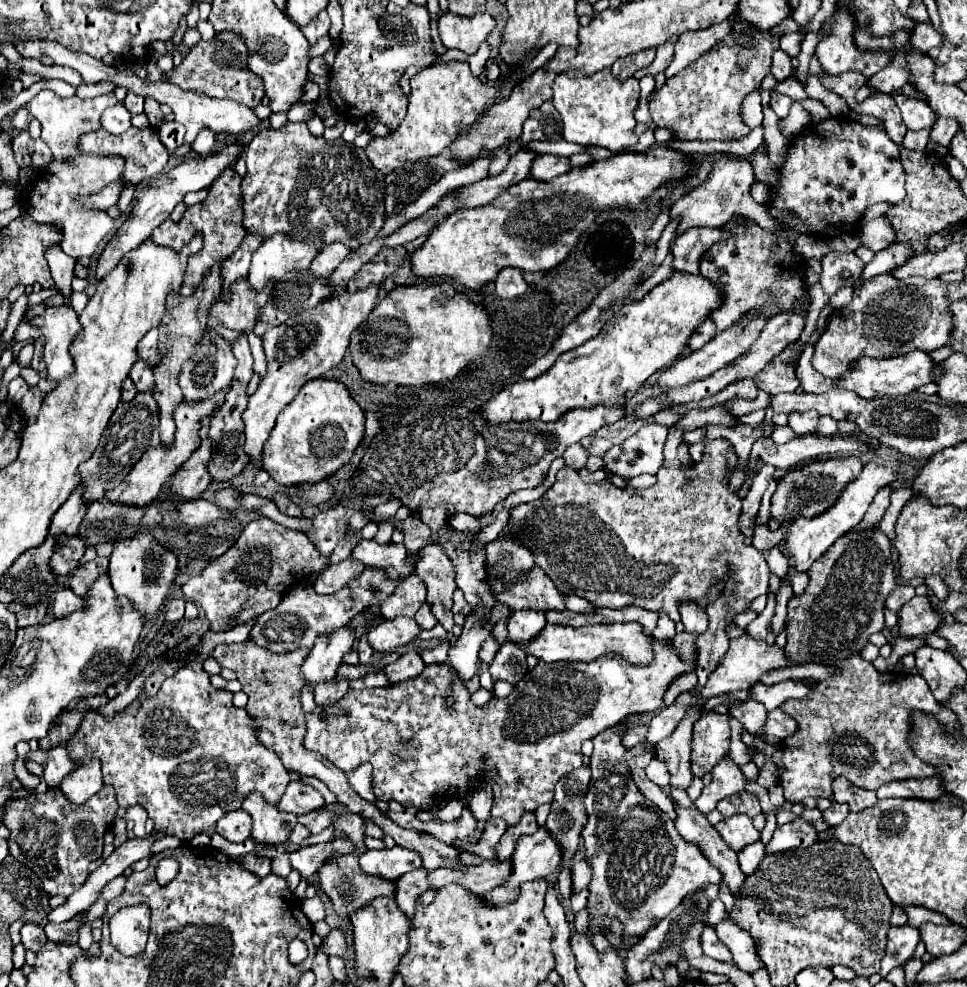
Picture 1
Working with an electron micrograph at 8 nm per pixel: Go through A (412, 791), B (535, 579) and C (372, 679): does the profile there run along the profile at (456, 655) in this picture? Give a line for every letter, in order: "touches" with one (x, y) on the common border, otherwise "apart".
A: touches (455, 671)
B: touches (505, 604)
C: apart

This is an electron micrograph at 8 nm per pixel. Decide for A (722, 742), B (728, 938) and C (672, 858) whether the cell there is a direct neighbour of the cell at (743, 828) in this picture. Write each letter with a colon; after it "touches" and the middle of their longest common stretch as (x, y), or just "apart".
A: apart
B: apart
C: apart

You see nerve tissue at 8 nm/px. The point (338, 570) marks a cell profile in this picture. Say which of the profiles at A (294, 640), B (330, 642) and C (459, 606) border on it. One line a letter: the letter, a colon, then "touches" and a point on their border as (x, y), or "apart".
A: touches (341, 588)
B: apart
C: apart

